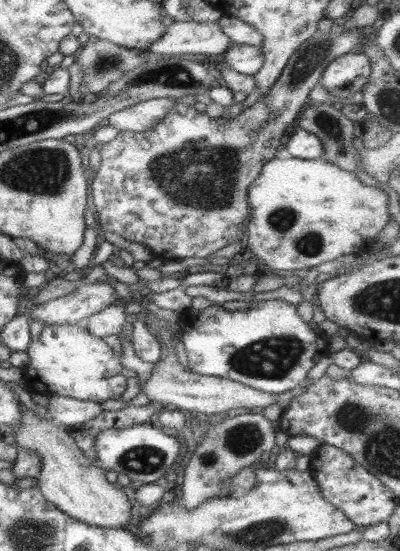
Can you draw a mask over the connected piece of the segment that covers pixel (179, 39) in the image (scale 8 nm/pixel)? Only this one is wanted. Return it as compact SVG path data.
M176 22L148 48L154 54L204 54L221 57L232 46L231 40L215 22Z

